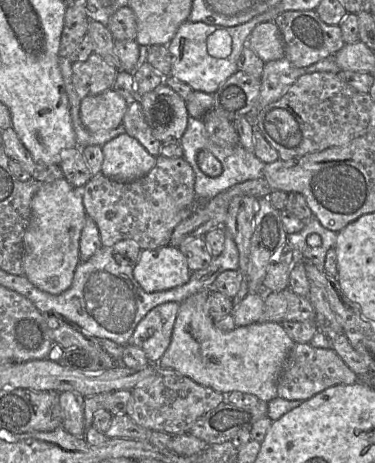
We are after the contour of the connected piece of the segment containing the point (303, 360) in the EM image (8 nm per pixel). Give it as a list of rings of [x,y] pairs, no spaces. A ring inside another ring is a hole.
[[[295,343],[288,355],[277,384],[277,397],[286,400],[305,401],[327,388],[336,385],[351,385],[358,382],[357,376],[332,348],[317,348],[310,343]]]

